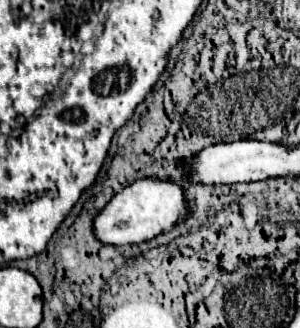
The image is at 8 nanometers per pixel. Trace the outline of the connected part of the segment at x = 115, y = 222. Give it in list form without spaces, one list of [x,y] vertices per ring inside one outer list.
[[[136,180],[118,192],[108,206],[94,220],[94,234],[104,244],[140,244],[148,242],[180,222],[184,222],[192,214],[192,206],[186,198],[186,188],[174,180]]]

